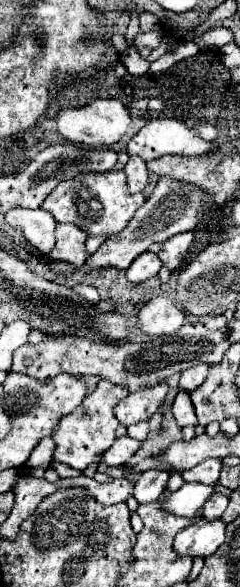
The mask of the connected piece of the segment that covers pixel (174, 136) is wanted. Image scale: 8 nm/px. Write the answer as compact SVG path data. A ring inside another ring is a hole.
M155 118L141 128L127 144L127 154L141 156L145 162L165 154L203 156L215 152L213 142L201 140L177 118Z

